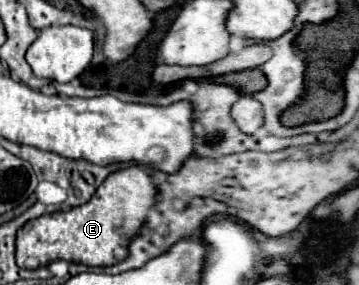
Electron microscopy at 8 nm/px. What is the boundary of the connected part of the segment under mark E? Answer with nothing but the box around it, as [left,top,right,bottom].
[17,166,157,266]

